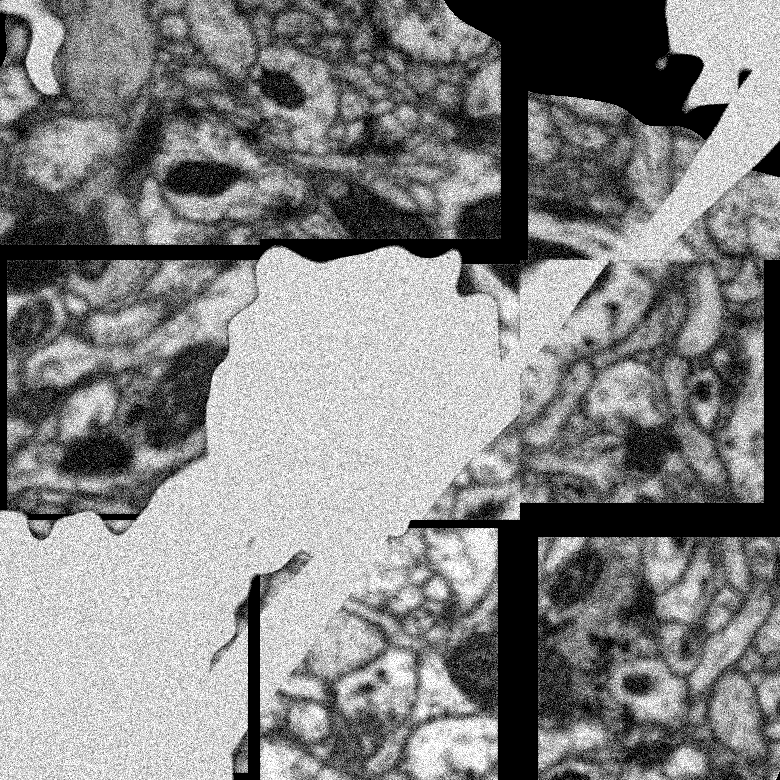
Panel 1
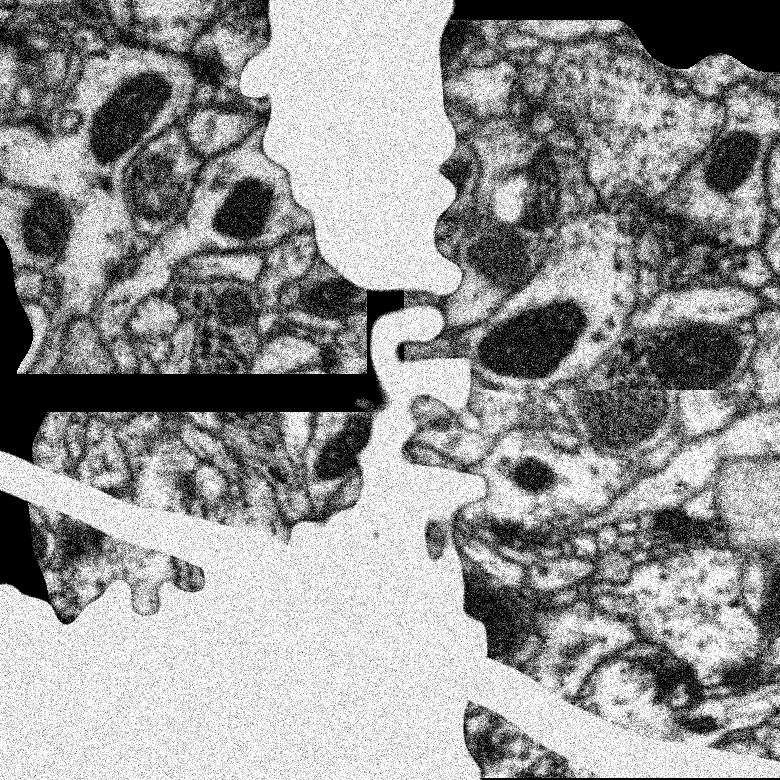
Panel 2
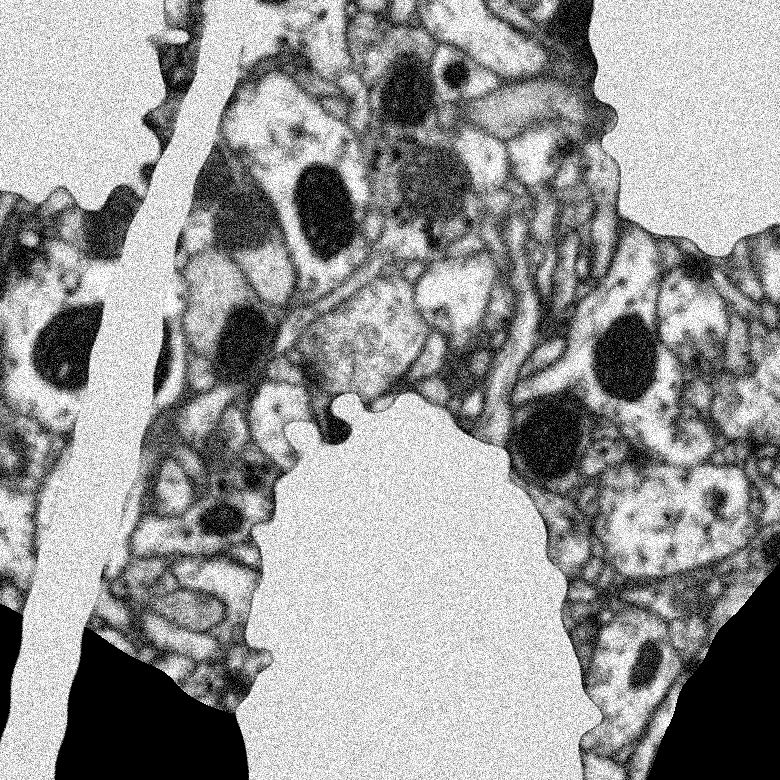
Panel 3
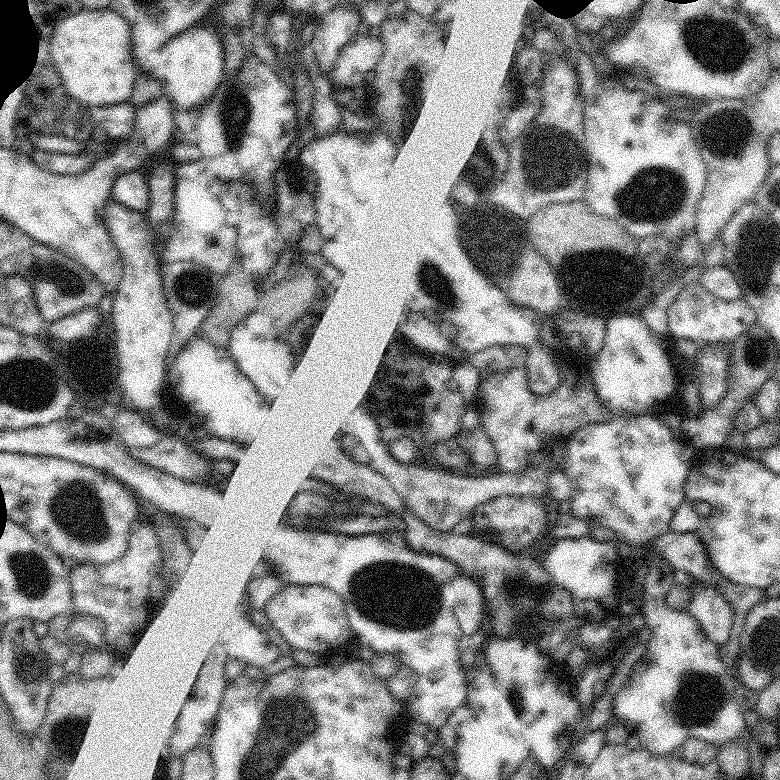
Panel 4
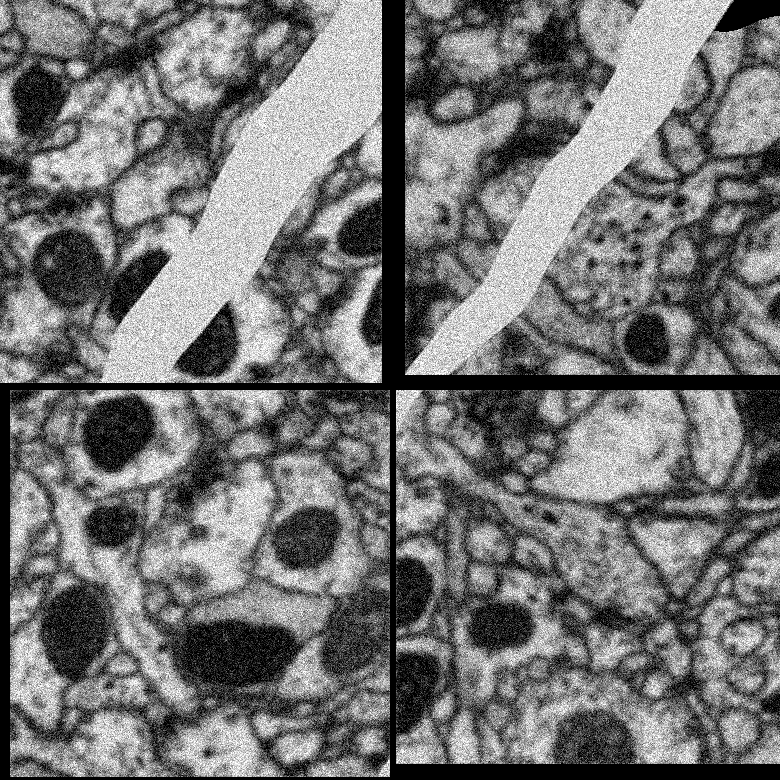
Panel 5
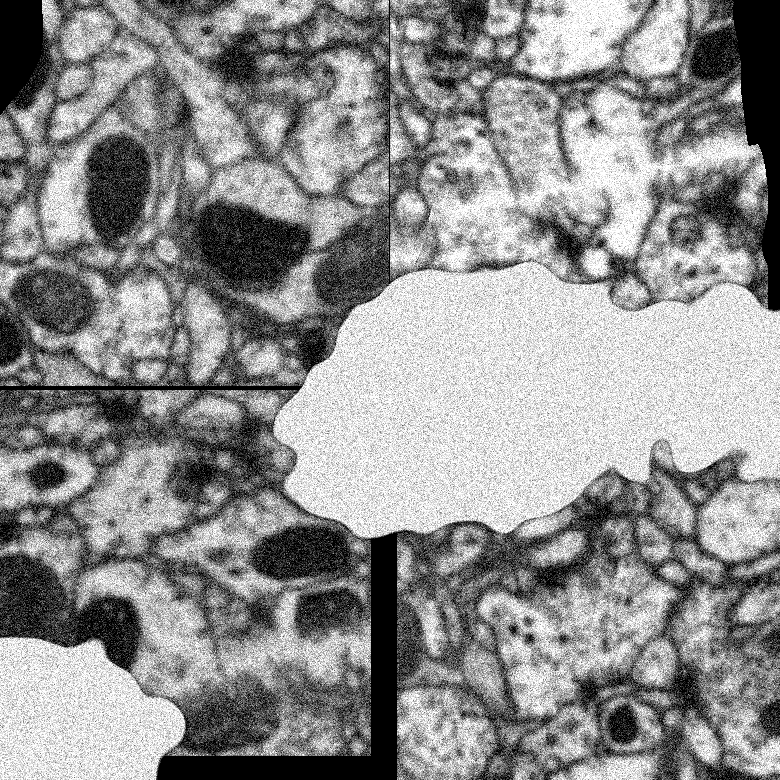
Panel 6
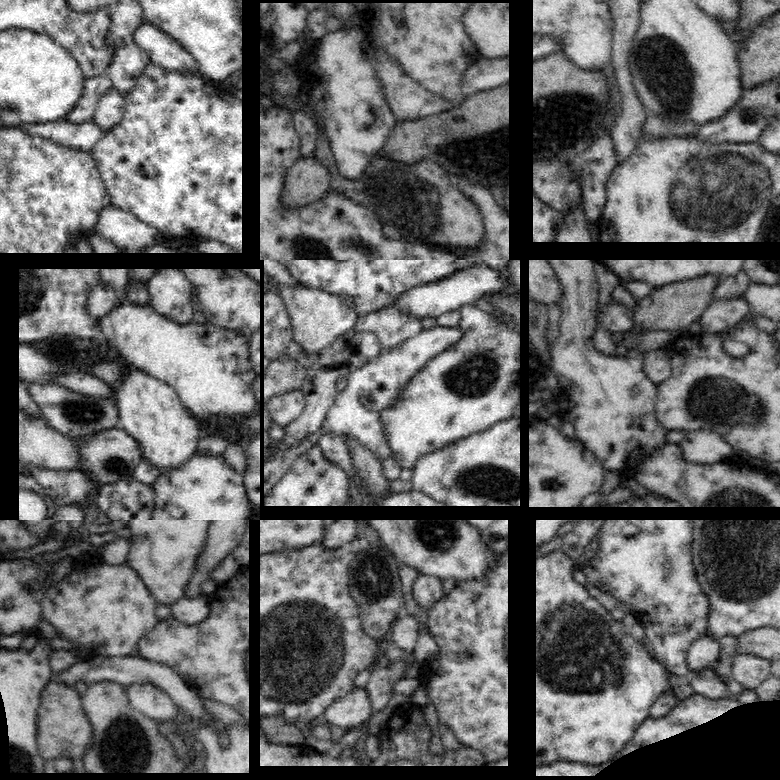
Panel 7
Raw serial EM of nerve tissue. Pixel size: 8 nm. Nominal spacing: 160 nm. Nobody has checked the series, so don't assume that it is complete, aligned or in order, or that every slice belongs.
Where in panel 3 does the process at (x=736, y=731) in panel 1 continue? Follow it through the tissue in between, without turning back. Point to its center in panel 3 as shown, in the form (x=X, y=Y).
(x=197, y=610)

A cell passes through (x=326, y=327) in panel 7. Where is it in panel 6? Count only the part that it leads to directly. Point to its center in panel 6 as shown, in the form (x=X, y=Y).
(x=413, y=30)

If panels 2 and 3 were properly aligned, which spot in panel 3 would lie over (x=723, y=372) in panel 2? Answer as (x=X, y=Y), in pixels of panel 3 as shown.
(x=428, y=70)

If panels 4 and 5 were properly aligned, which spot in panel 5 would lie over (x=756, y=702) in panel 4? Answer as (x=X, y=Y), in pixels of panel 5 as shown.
(x=73, y=311)

